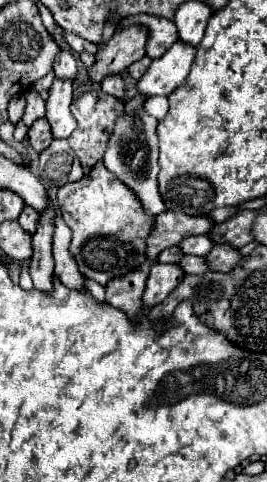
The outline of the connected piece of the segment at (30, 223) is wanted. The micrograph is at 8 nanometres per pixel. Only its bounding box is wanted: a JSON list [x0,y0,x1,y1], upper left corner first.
[18,206,40,234]

